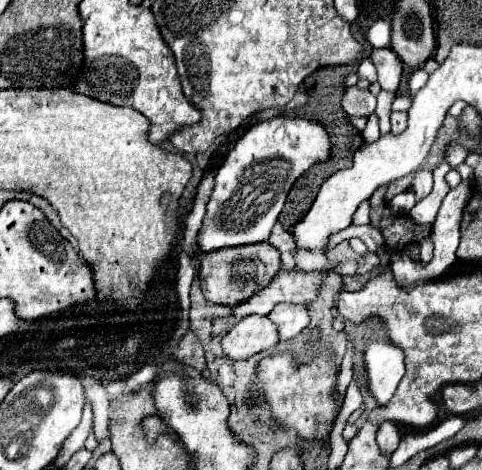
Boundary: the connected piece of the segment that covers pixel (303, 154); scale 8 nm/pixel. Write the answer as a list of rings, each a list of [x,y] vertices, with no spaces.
[[[275,117],[255,123],[217,167],[215,185],[207,201],[207,213],[197,235],[201,251],[239,247],[267,241],[283,209],[293,181],[313,163],[329,159],[327,131],[307,119]]]

